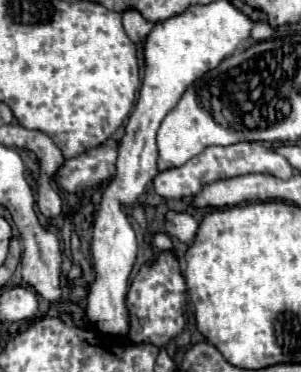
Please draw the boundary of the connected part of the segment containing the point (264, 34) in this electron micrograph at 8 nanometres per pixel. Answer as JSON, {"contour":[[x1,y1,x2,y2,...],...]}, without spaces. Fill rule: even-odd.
{"contour":[[257,23,257,27,253,27,253,35,251,39,253,41,265,41,273,35,273,27,269,23]]}

